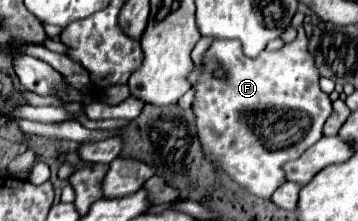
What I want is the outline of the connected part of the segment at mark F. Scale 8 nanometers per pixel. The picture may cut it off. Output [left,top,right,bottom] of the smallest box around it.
[189,27,331,199]

